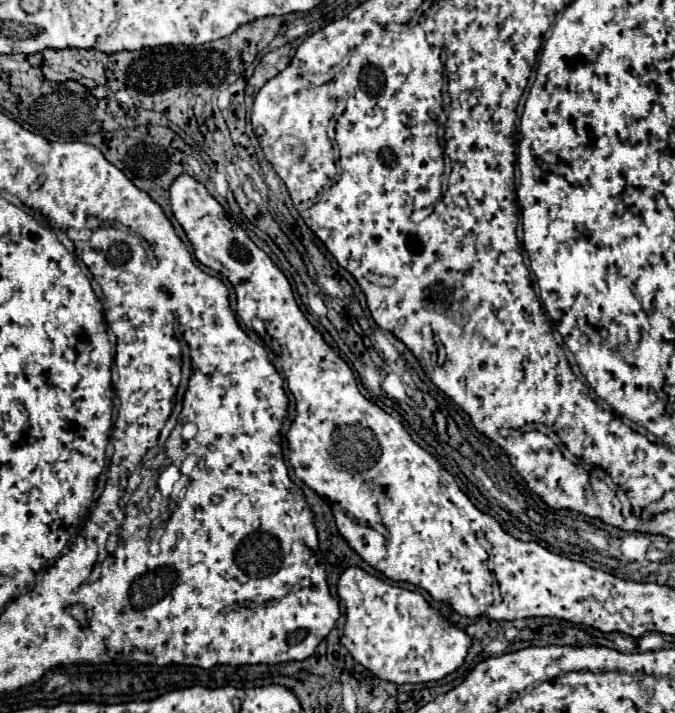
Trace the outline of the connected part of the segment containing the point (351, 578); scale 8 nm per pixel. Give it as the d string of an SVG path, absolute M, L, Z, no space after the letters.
M355 566L341 574L337 594L347 608L341 642L355 662L363 664L377 678L395 684L433 682L463 664L471 646L469 636L449 626L449 622L427 604L423 594L391 586Z

